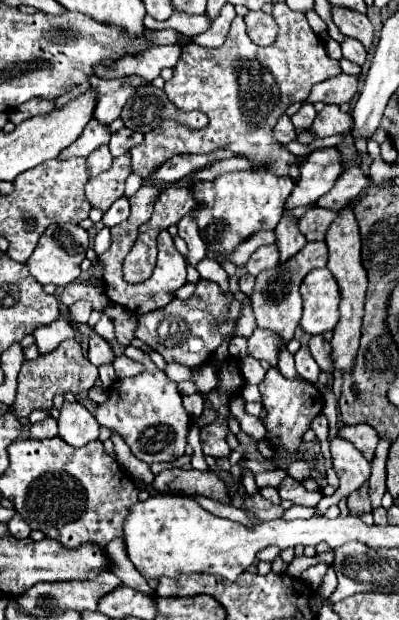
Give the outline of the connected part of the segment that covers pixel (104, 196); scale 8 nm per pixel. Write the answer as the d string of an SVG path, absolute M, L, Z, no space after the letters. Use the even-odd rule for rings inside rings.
M121 155L113 159L113 165L109 171L91 177L85 185L85 195L87 201L101 209L107 211L113 201L117 201L123 195L123 187L125 187L125 179L131 175L131 157L129 155Z

